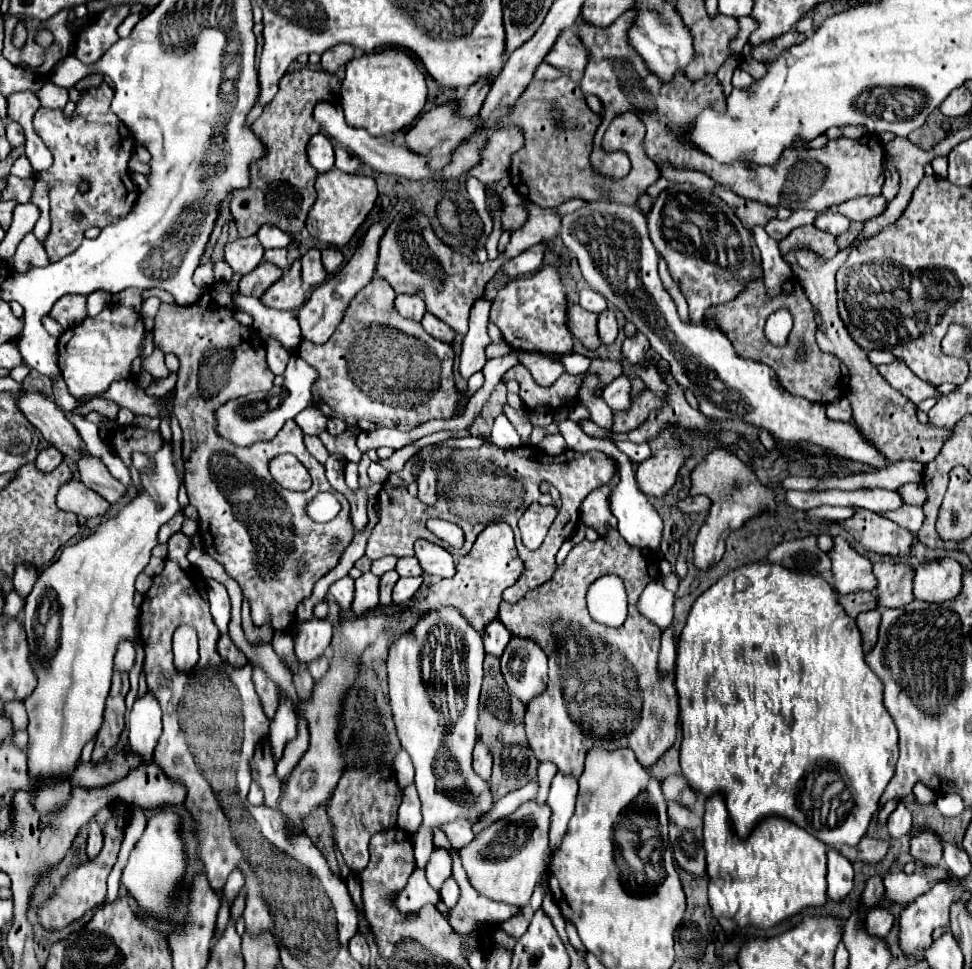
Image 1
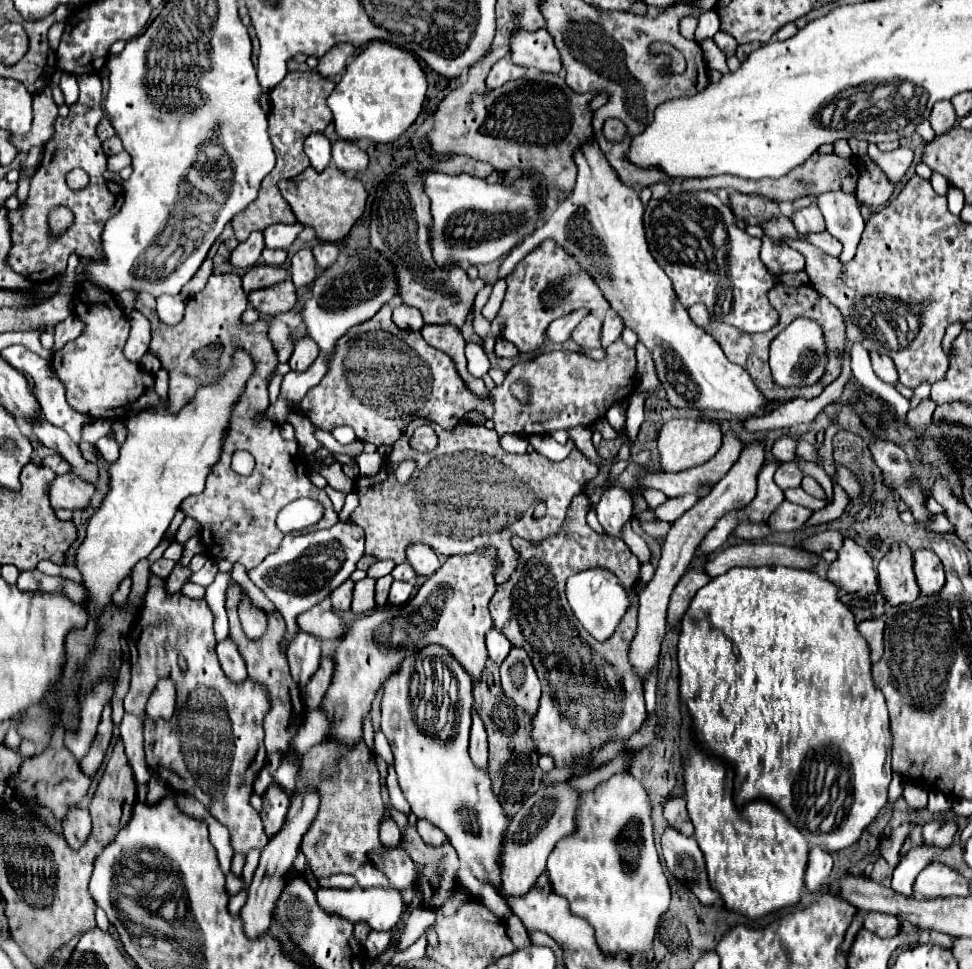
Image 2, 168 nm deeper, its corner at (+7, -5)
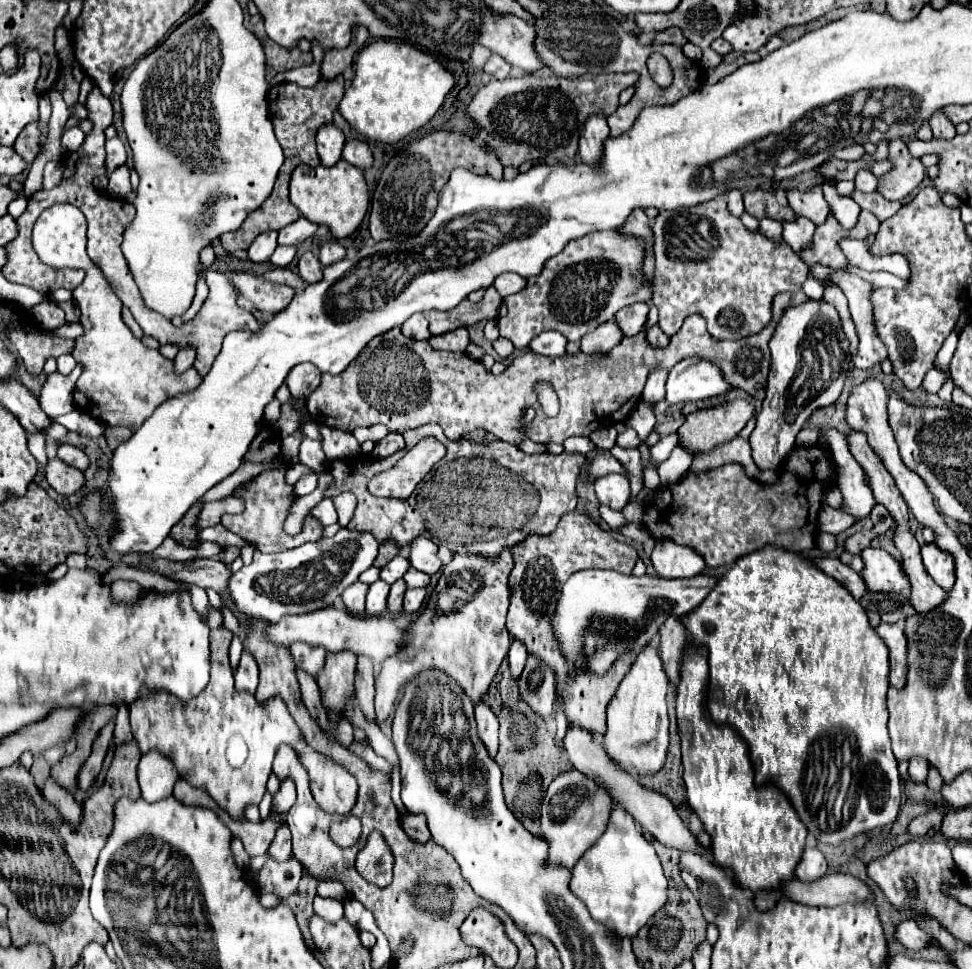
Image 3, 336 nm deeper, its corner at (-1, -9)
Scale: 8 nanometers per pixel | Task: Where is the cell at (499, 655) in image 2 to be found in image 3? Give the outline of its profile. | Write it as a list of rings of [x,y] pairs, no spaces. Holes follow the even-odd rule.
[[[513,641],[511,649],[509,649],[509,663],[511,663],[511,675],[517,679],[525,667],[525,661],[527,661],[527,649],[523,643],[519,641]]]

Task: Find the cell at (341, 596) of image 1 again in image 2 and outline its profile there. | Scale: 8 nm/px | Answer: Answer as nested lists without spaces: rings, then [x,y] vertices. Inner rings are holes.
[[[347,579],[345,583],[341,583],[341,587],[337,587],[337,589],[331,593],[331,603],[333,603],[333,609],[335,609],[335,611],[349,611],[353,585],[355,585],[355,583],[353,583],[351,579]]]

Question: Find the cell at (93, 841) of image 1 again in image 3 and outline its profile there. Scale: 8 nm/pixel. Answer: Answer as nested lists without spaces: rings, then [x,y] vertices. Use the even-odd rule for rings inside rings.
[[[53,779],[45,781],[43,795],[45,795],[45,799],[49,799],[55,805],[55,809],[61,815],[65,815],[65,819],[69,819],[69,821],[81,819],[81,805],[73,799],[73,795],[67,789],[61,789]]]

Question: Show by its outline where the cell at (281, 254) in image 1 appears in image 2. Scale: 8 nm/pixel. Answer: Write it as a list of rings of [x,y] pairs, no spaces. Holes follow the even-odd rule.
[[[263,249],[263,261],[267,265],[283,265],[287,259],[287,251],[273,251],[273,249]]]

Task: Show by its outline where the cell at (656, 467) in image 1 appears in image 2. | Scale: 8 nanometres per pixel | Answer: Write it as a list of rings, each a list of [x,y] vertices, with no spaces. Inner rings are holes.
[[[673,419],[663,425],[657,439],[659,451],[659,469],[665,473],[685,471],[689,467],[697,467],[699,463],[707,463],[721,447],[721,429],[715,423],[695,423],[685,419]]]

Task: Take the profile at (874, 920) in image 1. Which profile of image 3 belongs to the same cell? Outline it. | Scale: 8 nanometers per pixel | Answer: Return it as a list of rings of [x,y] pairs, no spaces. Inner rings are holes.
[[[905,919],[903,923],[899,923],[895,937],[911,951],[921,951],[933,943],[933,937],[927,935],[913,919]]]

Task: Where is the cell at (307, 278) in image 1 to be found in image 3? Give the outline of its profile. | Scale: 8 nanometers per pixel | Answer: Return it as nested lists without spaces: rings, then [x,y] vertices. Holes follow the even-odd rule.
[[[311,251],[301,255],[297,267],[299,267],[299,275],[303,277],[303,281],[307,285],[309,283],[317,283],[323,277],[323,265],[321,265],[321,261]]]

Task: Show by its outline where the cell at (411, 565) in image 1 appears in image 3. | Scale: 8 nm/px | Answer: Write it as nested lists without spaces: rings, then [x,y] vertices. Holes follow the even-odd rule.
[[[411,567],[407,573],[405,573],[405,583],[407,583],[407,587],[427,587],[429,585],[429,575],[427,573],[421,573],[421,571],[417,571],[415,567]]]

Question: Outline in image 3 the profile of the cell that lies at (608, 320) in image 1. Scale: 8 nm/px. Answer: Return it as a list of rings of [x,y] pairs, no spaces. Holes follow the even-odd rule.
[[[633,303],[629,307],[623,307],[617,315],[615,315],[615,321],[617,325],[621,327],[621,331],[631,337],[631,335],[637,335],[639,331],[643,331],[645,327],[645,321],[647,321],[647,313],[649,313],[649,307],[647,303]]]

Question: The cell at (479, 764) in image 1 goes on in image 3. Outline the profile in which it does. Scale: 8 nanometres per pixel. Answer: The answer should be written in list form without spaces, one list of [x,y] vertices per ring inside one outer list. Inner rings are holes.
[[[481,701],[475,707],[475,719],[477,719],[477,729],[479,729],[481,741],[485,743],[489,755],[495,757],[497,755],[497,729],[499,729],[499,723],[497,723],[495,713],[491,711],[489,705],[485,705]]]

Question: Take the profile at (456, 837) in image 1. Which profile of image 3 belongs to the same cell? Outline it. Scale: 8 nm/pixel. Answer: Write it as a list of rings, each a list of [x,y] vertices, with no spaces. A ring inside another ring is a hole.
[[[399,813],[399,821],[401,821],[401,827],[409,839],[413,839],[417,843],[427,843],[431,839],[429,829],[427,829],[427,819],[423,813],[419,813],[419,815]]]

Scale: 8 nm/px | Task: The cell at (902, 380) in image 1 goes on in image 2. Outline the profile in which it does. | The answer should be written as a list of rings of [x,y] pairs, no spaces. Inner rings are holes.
[[[871,353],[871,361],[873,361],[873,371],[879,379],[883,379],[885,383],[899,383],[899,375],[897,375],[897,365],[893,363],[893,359],[889,359],[889,355],[885,353]]]

